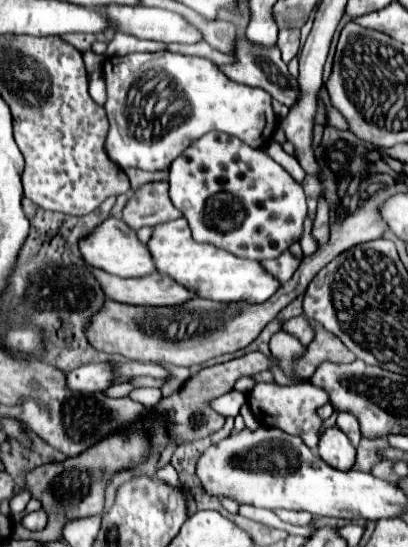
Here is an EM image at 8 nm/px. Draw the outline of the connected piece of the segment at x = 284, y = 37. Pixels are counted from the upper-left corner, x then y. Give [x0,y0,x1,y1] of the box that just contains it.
[278,29,300,63]

